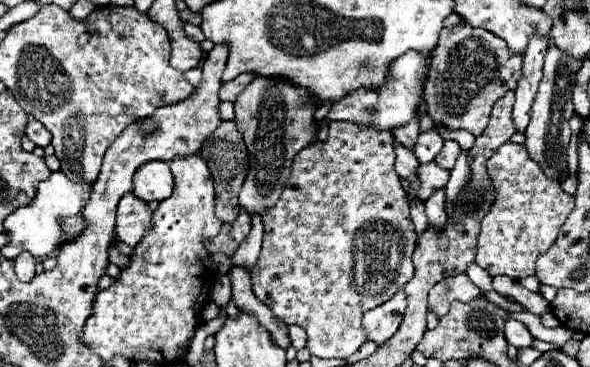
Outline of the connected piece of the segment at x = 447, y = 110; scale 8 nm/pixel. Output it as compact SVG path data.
M467 24L443 28L439 44L431 54L433 60L425 82L427 114L431 114L435 124L443 122L447 128L463 128L479 136L487 128L493 104L505 96L505 92L517 88L521 54L509 54L505 40L485 28L471 28Z

